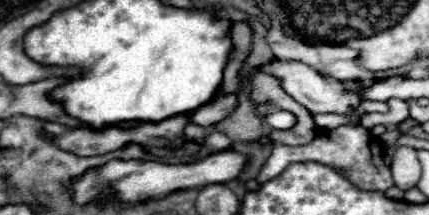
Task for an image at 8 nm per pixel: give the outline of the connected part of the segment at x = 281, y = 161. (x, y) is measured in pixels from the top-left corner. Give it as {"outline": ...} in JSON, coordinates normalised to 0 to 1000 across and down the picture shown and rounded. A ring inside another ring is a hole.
{"outline":[[[802,577],[779,605],[746,614],[746,623],[737,623],[737,651],[727,651],[723,670],[709,670],[709,679],[639,670],[629,735],[620,744],[620,763],[611,772],[611,791],[597,819],[597,847],[615,856],[615,847],[643,828],[681,753],[723,753],[723,744],[793,791],[797,809],[811,819],[811,837],[825,865],[834,865],[844,884],[881,884],[886,874],[886,893],[900,893],[909,865],[918,865],[909,772],[895,753],[895,735],[886,735],[886,651],[867,642],[862,605],[848,586],[834,586],[834,577]]]}

